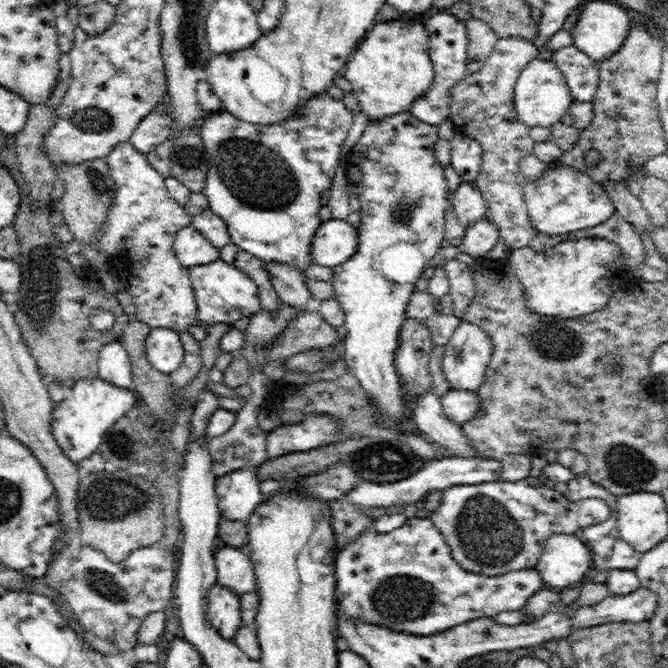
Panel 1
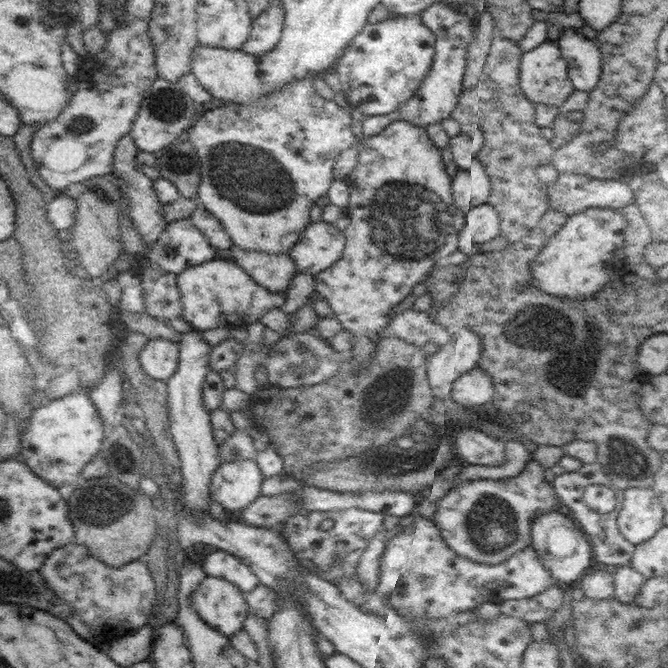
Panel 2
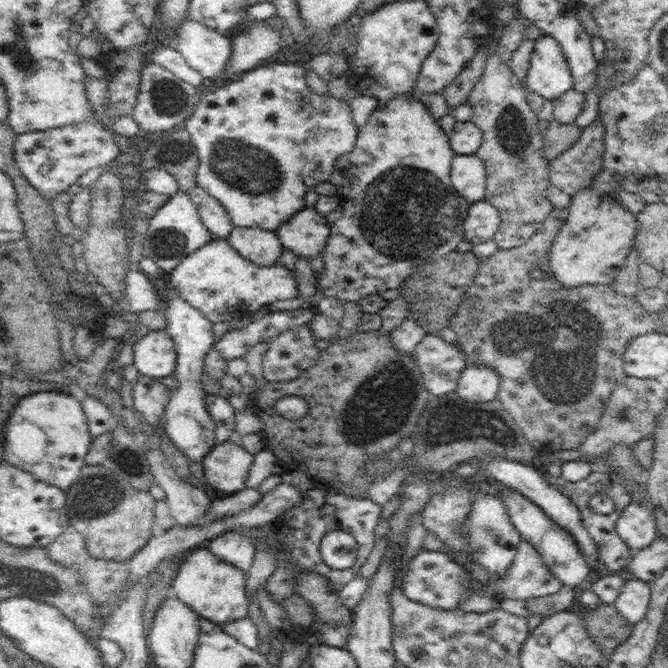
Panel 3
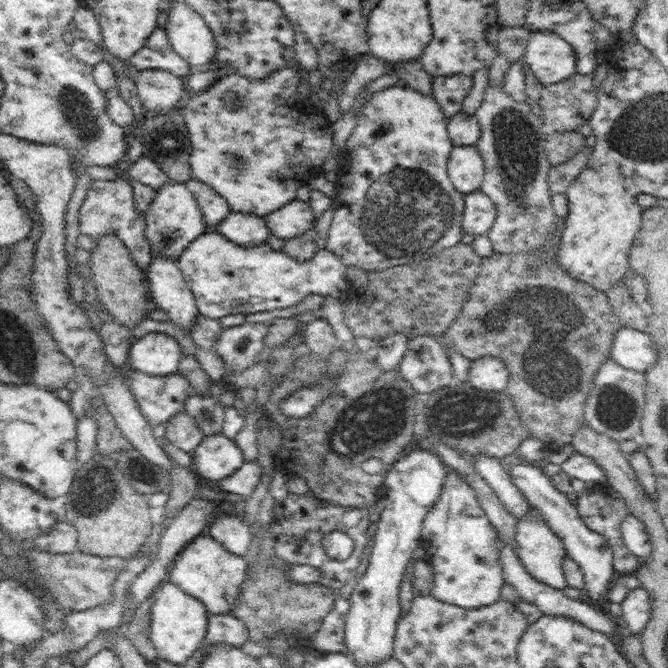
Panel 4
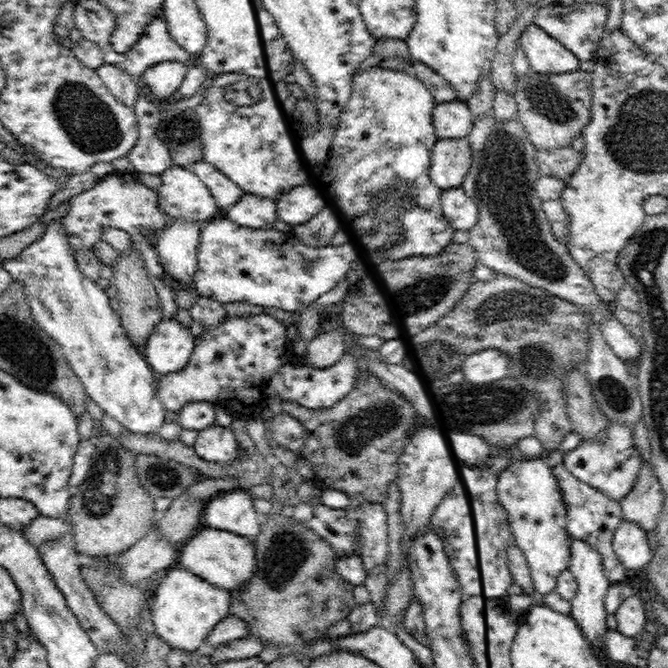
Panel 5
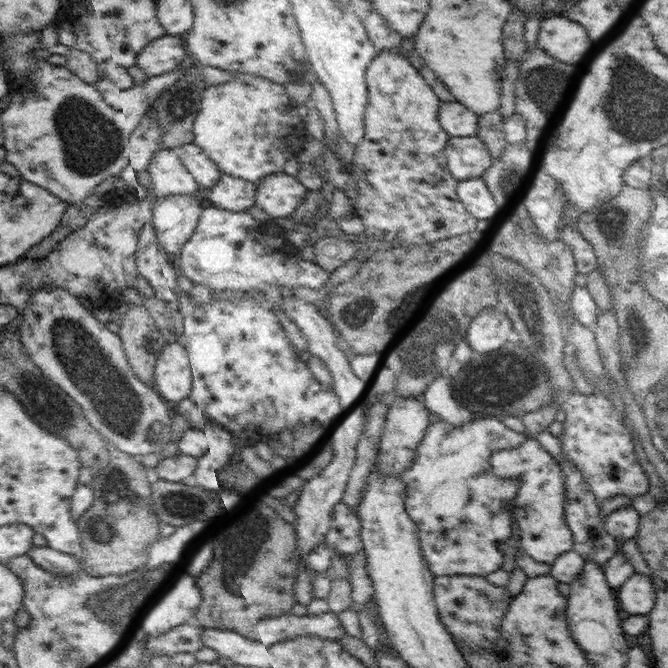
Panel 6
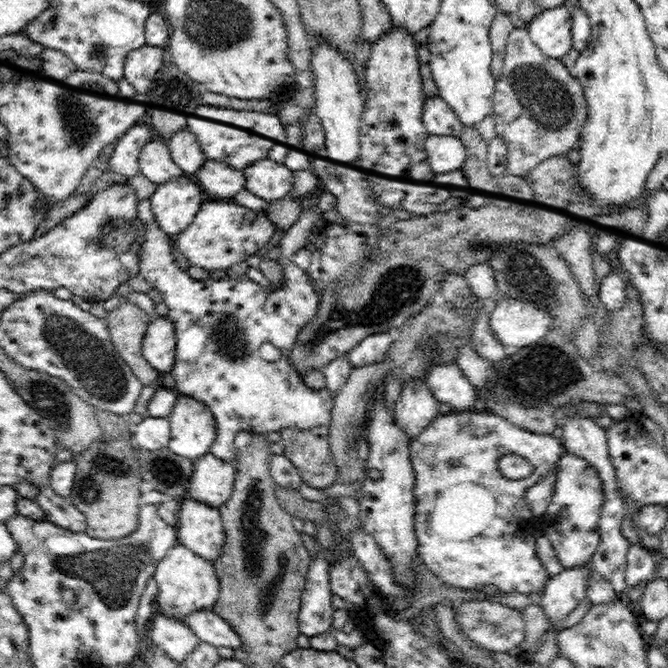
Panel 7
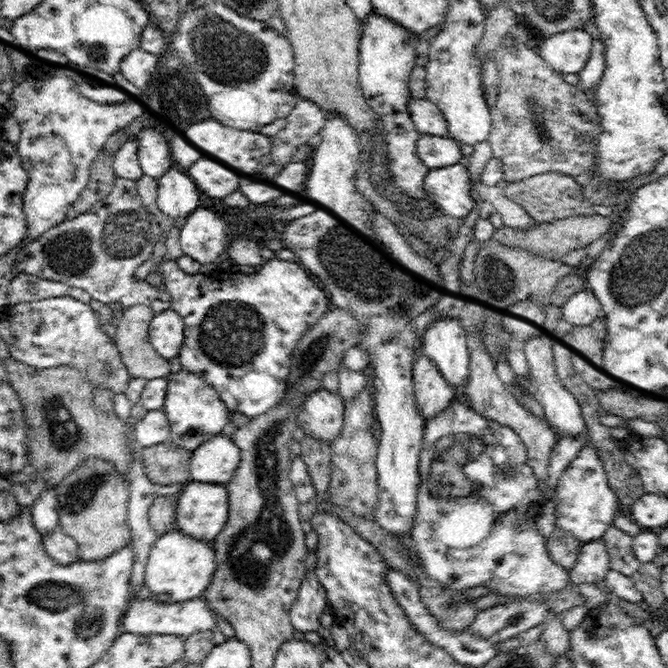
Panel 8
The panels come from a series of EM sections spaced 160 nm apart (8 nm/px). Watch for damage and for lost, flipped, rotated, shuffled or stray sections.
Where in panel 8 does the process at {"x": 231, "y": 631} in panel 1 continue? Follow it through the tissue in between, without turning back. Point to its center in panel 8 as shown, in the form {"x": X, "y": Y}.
{"x": 202, "y": 510}

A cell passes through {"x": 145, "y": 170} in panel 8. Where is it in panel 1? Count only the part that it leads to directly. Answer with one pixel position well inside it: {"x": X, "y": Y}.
{"x": 192, "y": 247}

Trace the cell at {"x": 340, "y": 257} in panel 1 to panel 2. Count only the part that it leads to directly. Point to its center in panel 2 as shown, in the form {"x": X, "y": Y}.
{"x": 322, "y": 245}

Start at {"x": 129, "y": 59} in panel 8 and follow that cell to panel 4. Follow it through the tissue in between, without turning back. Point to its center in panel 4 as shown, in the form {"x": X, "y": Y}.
{"x": 159, "y": 91}

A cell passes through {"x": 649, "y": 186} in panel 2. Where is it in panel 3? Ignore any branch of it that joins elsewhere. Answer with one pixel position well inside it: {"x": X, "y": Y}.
{"x": 662, "y": 237}

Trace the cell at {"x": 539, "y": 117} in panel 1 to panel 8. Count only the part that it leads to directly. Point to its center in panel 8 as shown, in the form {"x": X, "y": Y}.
{"x": 568, "y": 52}

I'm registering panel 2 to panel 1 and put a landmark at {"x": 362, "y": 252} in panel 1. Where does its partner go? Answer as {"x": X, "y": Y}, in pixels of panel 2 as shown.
{"x": 361, "y": 259}

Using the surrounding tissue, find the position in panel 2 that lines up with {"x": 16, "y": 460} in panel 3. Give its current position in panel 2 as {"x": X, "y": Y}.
{"x": 15, "y": 467}

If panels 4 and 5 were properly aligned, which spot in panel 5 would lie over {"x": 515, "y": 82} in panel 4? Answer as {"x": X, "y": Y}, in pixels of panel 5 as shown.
{"x": 508, "y": 83}

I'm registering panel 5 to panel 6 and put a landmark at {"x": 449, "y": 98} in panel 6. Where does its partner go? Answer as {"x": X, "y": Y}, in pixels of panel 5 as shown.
{"x": 437, "y": 92}

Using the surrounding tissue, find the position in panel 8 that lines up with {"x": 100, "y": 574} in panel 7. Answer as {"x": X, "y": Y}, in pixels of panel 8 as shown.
{"x": 84, "y": 601}

